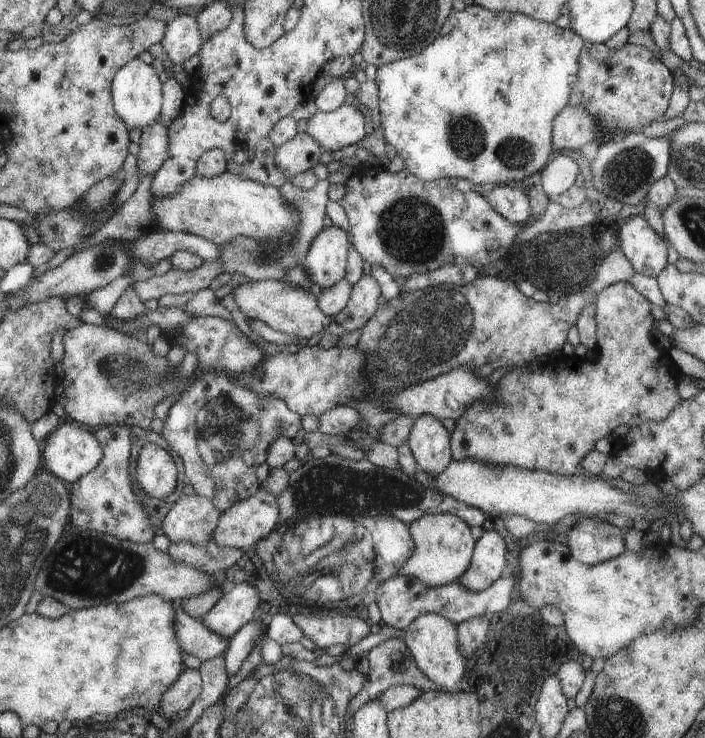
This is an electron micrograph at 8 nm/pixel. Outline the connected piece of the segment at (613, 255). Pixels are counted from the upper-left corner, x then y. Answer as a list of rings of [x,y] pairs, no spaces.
[[[614,248],[604,257],[598,272],[596,272],[594,282],[590,282],[590,286],[584,288],[581,294],[586,294],[586,292],[596,292],[598,294],[611,284],[628,282],[634,276],[634,273],[635,270],[632,264],[628,262],[626,255],[620,248]]]

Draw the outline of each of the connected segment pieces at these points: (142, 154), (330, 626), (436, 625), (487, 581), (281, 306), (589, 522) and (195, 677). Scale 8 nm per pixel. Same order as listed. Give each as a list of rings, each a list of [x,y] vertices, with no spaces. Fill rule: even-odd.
[[[156,122],[143,128],[138,152],[139,176],[152,176],[163,166],[168,154],[168,126]]]
[[[332,611],[323,616],[295,614],[293,619],[303,634],[320,648],[327,648],[332,644],[354,646],[371,634],[367,621],[350,616],[346,611]]]
[[[426,612],[416,616],[402,631],[404,632],[401,636],[402,640],[406,642],[418,668],[434,681],[434,684],[438,684],[442,691],[456,692],[466,672],[466,658],[458,650],[459,632],[456,632],[456,626],[440,614]]]
[[[486,531],[476,541],[475,559],[458,580],[464,588],[468,588],[470,592],[480,592],[502,577],[506,564],[507,542],[504,539],[499,532]]]
[[[281,279],[251,281],[240,284],[230,292],[234,296],[236,305],[247,318],[260,320],[273,330],[294,334],[299,340],[307,341],[314,334],[324,331],[324,328],[334,320],[319,307],[315,290],[296,288]]]
[[[592,517],[580,520],[570,530],[567,545],[572,556],[586,565],[600,564],[627,550],[620,528]]]
[[[185,667],[176,682],[164,692],[159,711],[171,719],[183,715],[202,694],[202,688],[202,673]]]

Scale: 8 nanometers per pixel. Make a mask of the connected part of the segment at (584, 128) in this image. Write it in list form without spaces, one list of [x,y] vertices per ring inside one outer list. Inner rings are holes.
[[[568,104],[556,115],[552,145],[555,150],[580,150],[588,142],[598,141],[598,118],[590,116],[584,106]]]

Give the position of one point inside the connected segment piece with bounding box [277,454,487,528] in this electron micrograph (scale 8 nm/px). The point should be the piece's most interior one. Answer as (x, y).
(334, 485)

